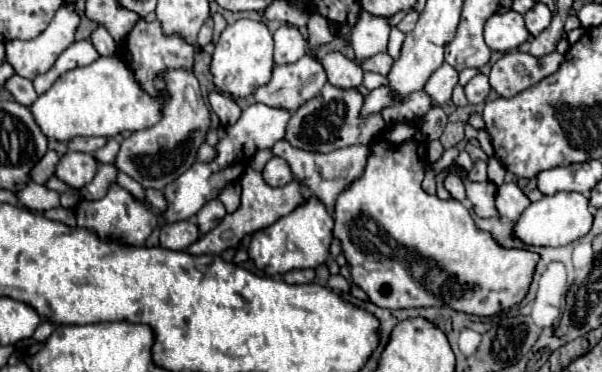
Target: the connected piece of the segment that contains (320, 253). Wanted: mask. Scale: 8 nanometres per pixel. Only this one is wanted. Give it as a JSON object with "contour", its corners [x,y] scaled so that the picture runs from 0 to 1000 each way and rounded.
{"contour":[[[513,530],[507,551],[460,589],[453,605],[424,621],[417,632],[410,675],[424,702],[427,723],[434,723],[444,739],[470,739],[487,723],[523,723],[537,712],[547,691],[550,648],[553,648],[553,583],[543,573],[540,551],[527,530]]]}

